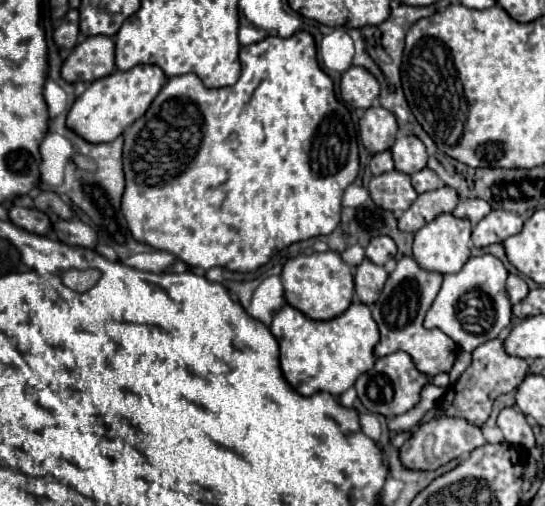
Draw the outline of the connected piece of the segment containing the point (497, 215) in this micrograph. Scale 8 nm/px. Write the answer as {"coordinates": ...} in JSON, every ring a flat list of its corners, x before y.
{"coordinates":[[493,210,489,212,475,228,473,228,473,246,475,248,485,248,497,242,503,242,509,236,515,236,523,228,523,218,505,212,505,210]]}

